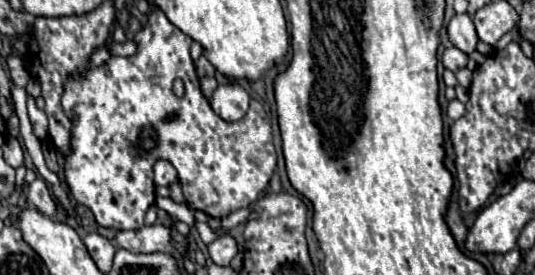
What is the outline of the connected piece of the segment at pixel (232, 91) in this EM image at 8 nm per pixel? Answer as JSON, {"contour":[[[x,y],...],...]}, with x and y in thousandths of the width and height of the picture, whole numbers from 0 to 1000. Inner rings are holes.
{"contour":[[[439,298],[409,305],[394,349],[400,407],[426,444],[447,436],[458,422],[467,382],[467,349]],[[409,371],[409,378],[406,378]]]}

